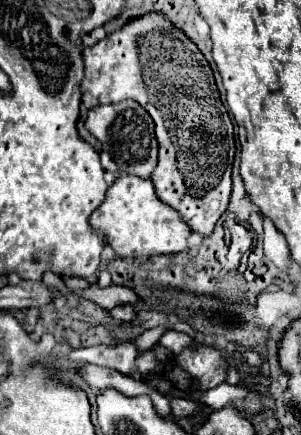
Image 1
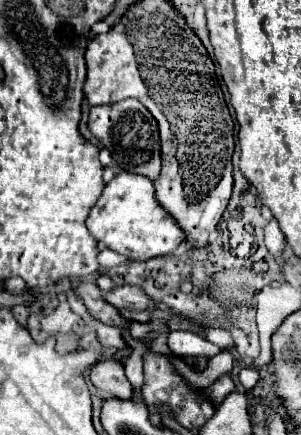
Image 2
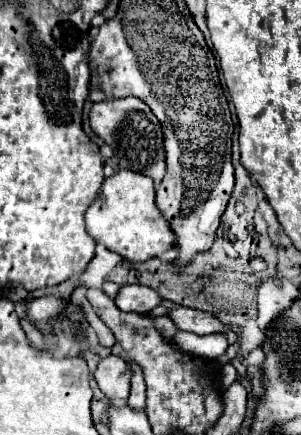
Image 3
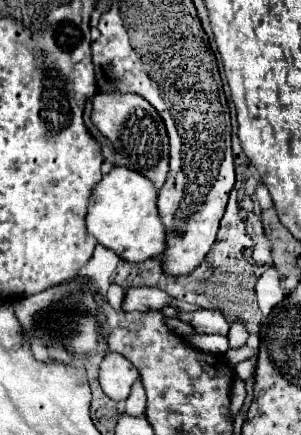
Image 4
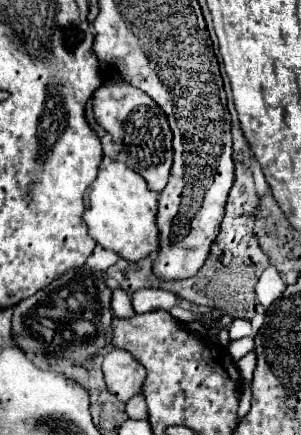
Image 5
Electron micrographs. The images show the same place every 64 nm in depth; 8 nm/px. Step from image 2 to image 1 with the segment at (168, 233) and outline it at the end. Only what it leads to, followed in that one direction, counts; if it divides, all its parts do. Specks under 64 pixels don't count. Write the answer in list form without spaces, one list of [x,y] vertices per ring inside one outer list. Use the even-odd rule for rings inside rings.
[[[120,176],[108,188],[104,204],[100,204],[100,208],[90,216],[90,224],[96,232],[106,234],[108,244],[114,248],[114,252],[120,258],[140,258],[140,256],[150,258],[150,256],[160,256],[160,254],[178,254],[178,252],[188,250],[186,240],[192,234],[192,230],[188,228],[184,218],[174,208],[162,204],[162,200],[156,196],[152,180],[144,180],[144,178],[138,178],[138,176]]]

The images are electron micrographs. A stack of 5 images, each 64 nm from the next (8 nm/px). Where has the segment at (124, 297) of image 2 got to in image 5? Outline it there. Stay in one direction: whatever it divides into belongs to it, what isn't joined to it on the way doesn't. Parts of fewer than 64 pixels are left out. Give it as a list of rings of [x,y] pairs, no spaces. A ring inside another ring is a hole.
[[[142,288],[142,290],[136,290],[130,294],[130,300],[132,300],[132,308],[138,312],[138,314],[144,314],[144,312],[150,312],[150,310],[170,310],[172,306],[176,306],[176,296],[168,290],[162,290],[162,288]]]

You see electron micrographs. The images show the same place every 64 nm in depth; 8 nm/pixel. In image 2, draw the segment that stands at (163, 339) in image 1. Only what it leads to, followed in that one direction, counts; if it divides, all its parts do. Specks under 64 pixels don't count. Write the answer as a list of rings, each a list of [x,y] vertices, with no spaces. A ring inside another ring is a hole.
[[[176,330],[176,332],[168,332],[168,348],[174,352],[174,356],[216,356],[220,352],[220,348],[204,338],[200,338],[194,332],[188,330]]]

